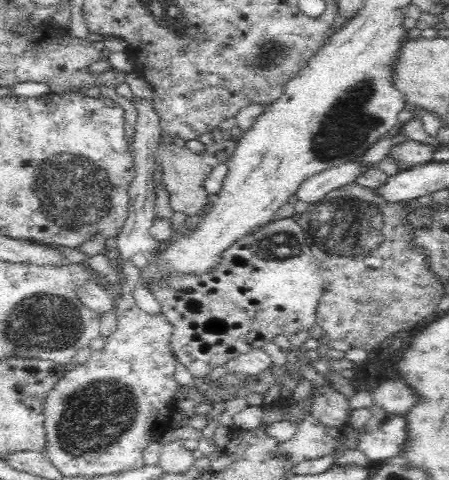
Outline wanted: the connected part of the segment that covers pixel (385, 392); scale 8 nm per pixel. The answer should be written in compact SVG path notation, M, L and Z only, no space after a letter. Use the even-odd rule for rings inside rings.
M401 379L396 382L381 382L369 390L373 397L373 405L383 409L389 416L405 414L417 402L413 391Z

